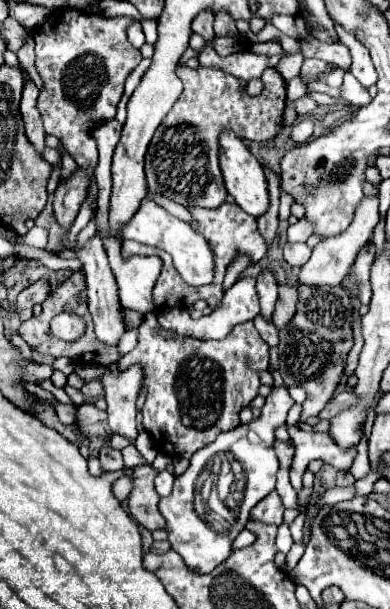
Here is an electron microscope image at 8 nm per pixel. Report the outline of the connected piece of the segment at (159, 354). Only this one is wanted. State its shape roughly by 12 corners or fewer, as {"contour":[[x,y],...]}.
{"contour":[[155,315],[119,361],[143,361],[143,427],[191,459],[259,395],[269,345],[253,321],[225,339]]}

